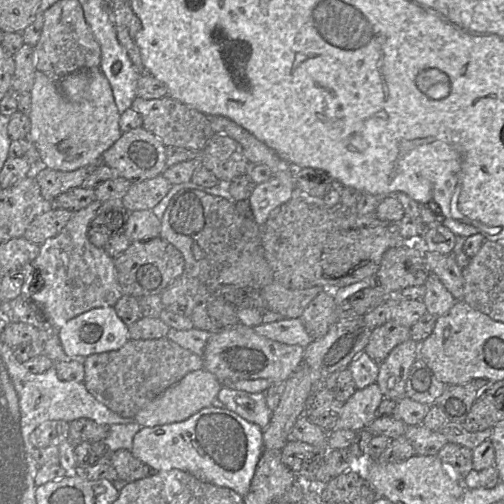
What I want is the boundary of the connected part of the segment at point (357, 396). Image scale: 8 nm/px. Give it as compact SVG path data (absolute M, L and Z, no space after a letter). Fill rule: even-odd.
M377 383L363 389L356 389L355 393L344 404L334 430L358 432L367 428L377 417L377 409L383 399L384 395Z

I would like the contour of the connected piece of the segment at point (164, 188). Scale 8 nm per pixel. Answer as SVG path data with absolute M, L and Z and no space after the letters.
M162 175L131 183L121 199L122 205L130 212L152 210L169 192L172 184Z

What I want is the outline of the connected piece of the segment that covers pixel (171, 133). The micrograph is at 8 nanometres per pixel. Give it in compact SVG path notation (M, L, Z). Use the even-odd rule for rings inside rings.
M167 95L160 99L146 100L136 96L131 109L142 117L142 127L161 140L165 147L174 146L200 153L215 134L208 117Z

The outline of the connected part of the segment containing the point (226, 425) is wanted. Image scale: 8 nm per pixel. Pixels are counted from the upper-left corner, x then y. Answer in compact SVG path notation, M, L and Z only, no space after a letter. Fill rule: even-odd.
M207 407L182 422L142 427L134 436L131 452L155 472L178 469L244 497L264 451L263 434L261 427L228 409Z

